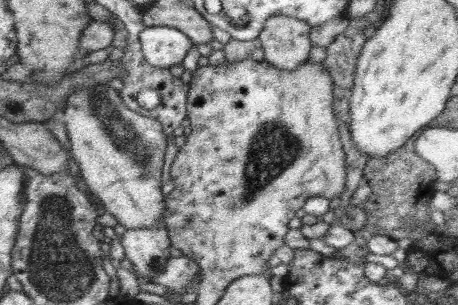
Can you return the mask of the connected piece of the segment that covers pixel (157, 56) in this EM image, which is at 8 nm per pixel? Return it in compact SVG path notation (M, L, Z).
M165 26L145 27L139 38L145 59L161 69L180 64L194 44L180 30Z

